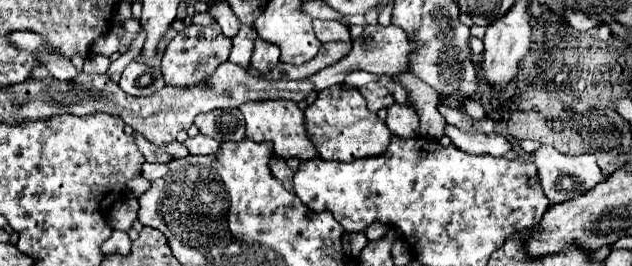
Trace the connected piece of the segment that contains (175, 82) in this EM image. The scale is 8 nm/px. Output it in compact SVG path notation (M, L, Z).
M213 21L207 27L191 23L183 31L179 31L165 49L163 65L161 65L165 83L169 87L179 87L179 89L195 87L201 81L205 81L223 61L227 61L229 53L231 53L231 39L223 35L217 21Z

